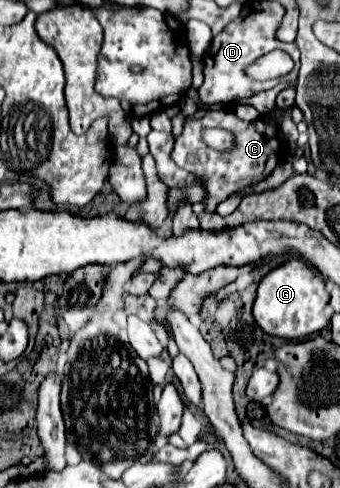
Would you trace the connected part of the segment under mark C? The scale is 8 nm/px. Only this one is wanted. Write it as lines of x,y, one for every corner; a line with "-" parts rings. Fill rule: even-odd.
209,110
205,118
201,120
185,120
183,132
179,138
175,138
175,146
173,146
173,162
191,172
193,176
197,176
201,180
201,186
205,190
205,214
213,214
215,208
237,188
245,186
245,184
253,184
259,182
263,178
267,178
273,168
281,162
281,158
287,154
287,144
285,144
285,136
281,136
279,132
279,148
275,146
275,138
277,132
271,130
263,118
255,120
255,122
243,122
239,120
233,112
227,110
-
207,128
223,128
227,132
233,134
233,148
225,150
225,152
217,152
213,148
209,148
203,140
203,130

